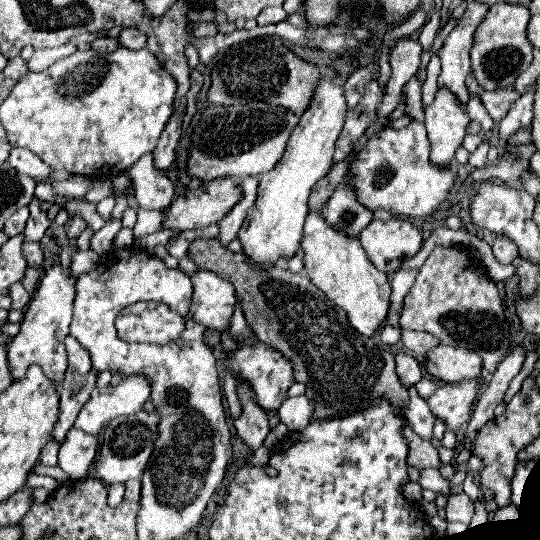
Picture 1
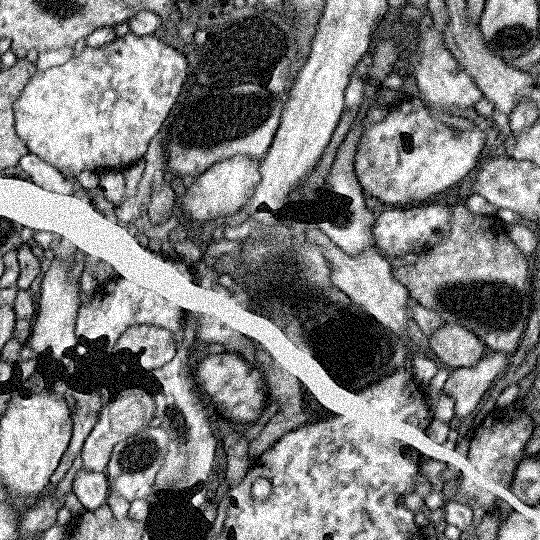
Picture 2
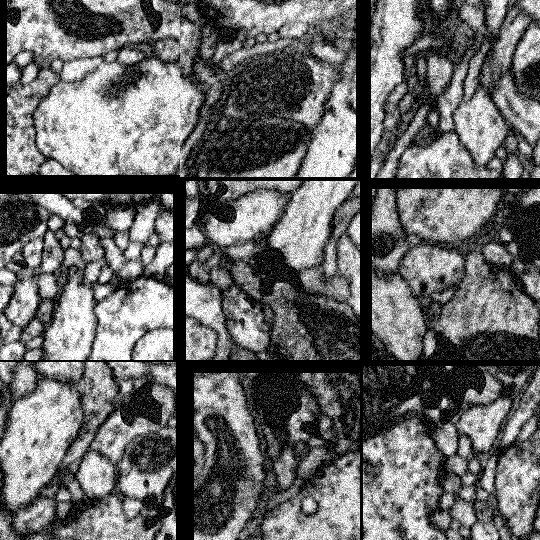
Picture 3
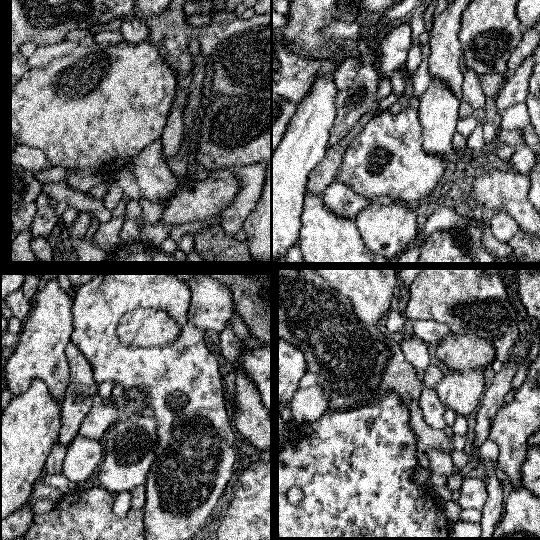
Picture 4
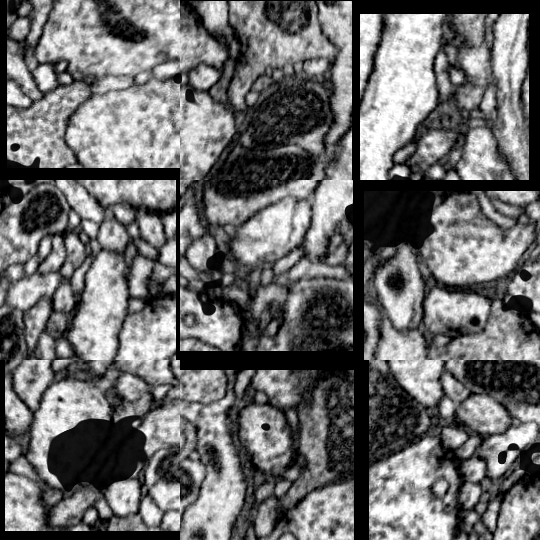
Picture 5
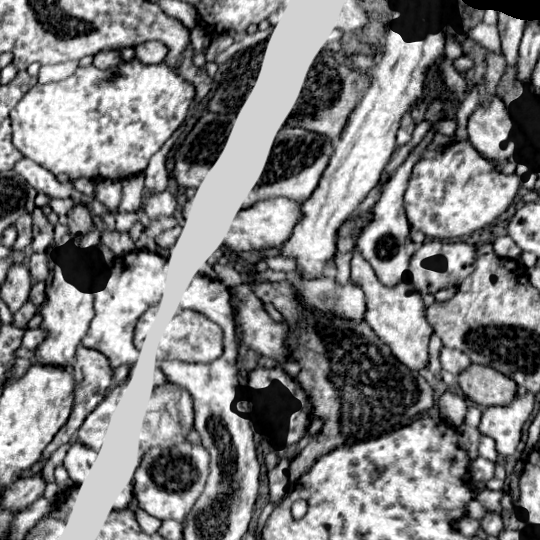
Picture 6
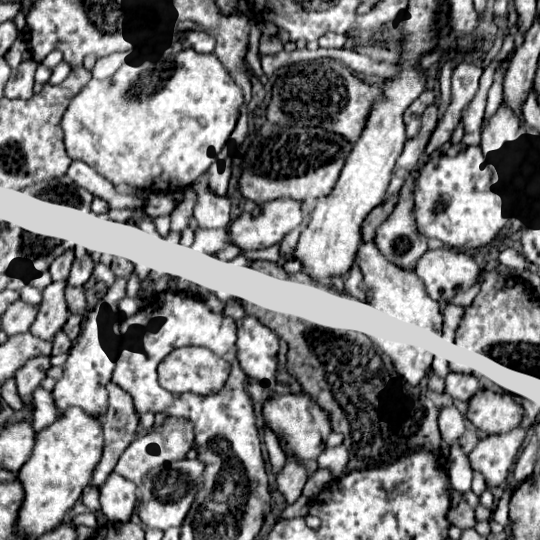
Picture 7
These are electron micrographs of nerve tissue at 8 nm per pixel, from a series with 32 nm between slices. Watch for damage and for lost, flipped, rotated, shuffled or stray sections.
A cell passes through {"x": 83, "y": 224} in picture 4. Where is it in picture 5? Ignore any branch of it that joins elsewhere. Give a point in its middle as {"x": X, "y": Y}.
{"x": 113, "y": 236}

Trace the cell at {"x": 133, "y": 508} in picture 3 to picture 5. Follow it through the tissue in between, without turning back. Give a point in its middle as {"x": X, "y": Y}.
{"x": 151, "y": 516}

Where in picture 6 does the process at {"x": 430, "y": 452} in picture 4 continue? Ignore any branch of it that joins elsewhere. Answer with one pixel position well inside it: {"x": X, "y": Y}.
{"x": 493, "y": 524}

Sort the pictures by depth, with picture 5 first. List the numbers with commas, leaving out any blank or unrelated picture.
5, 2, 6, 3, 7, 1, 4

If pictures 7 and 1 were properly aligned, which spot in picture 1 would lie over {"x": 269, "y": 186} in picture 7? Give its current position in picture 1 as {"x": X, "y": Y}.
{"x": 211, "y": 164}

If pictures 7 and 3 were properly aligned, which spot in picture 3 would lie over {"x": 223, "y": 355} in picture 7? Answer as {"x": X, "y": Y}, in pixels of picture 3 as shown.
{"x": 209, "y": 324}

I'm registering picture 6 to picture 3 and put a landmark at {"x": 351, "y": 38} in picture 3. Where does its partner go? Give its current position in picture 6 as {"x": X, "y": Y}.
{"x": 386, "y": 48}

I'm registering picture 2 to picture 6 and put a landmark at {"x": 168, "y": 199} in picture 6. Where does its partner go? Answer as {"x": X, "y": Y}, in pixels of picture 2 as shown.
{"x": 166, "y": 188}

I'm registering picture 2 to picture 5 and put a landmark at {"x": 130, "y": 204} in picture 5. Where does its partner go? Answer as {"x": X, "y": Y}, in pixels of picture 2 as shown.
{"x": 94, "y": 169}

